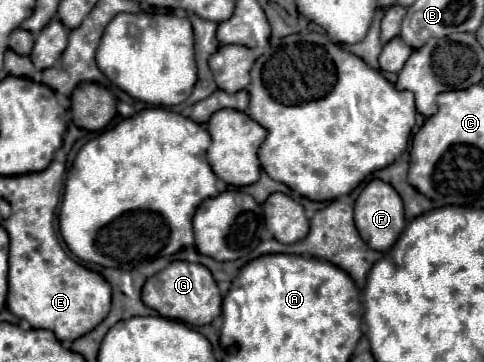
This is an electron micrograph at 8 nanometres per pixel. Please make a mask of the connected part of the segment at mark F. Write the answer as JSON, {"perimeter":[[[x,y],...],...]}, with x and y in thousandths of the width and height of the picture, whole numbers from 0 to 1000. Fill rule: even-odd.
{"perimeter":[[[767,494],[754,522],[746,528],[746,539],[738,544],[733,561],[733,622],[746,644],[746,655],[754,655],[754,671],[767,688],[779,693],[800,693],[812,682],[812,671],[820,666],[820,655],[829,649],[833,627],[837,627],[837,588],[833,588],[833,555],[824,544],[824,533],[795,500],[787,494]]]}

